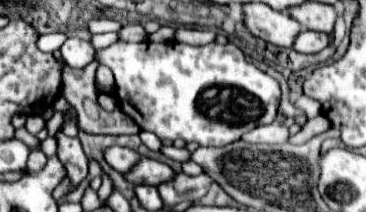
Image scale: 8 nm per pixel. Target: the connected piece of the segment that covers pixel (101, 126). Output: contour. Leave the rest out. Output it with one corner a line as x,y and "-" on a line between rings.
93,61
85,69
71,69
71,67
63,69
63,89
67,89
65,99
77,111
79,129
85,131
85,133
91,133
91,135
133,135
133,133
139,133
141,129
137,127
137,123
133,123
133,119
129,119
129,115
125,115
121,109
115,109
115,115
111,115
109,111
99,107
97,91
93,87
97,67
99,67
99,63

